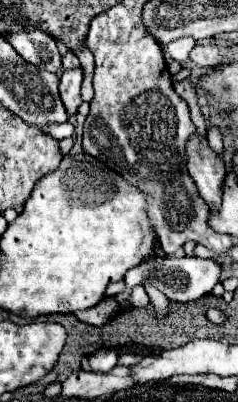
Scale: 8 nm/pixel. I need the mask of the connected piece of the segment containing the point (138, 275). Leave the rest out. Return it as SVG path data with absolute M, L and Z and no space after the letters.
M156 257L154 261L146 261L134 269L130 269L126 275L124 275L124 291L120 291L114 299L118 303L128 303L128 295L130 295L130 289L136 287L136 285L142 285L146 279L148 283L156 285L170 301L178 301L178 303L190 303L190 301L196 301L208 293L212 293L214 285L220 283L220 273L222 273L222 267L214 261L214 259L200 259L200 257L182 257L182 259L170 259L170 257Z

